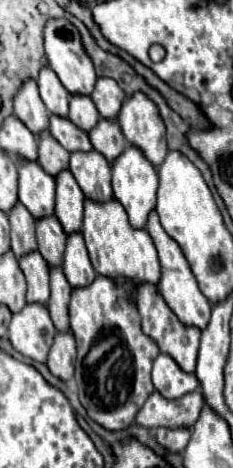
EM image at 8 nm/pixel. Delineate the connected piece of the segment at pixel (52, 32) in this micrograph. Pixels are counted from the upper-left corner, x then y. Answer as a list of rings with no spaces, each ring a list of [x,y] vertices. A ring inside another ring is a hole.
[[[65,17],[47,19],[47,25],[43,29],[43,41],[45,41],[45,55],[49,59],[49,67],[57,73],[57,77],[61,79],[65,89],[69,93],[91,95],[95,81],[97,81],[97,75],[95,75],[95,67],[93,67],[91,57],[83,49],[83,39],[81,39],[79,29]]]

